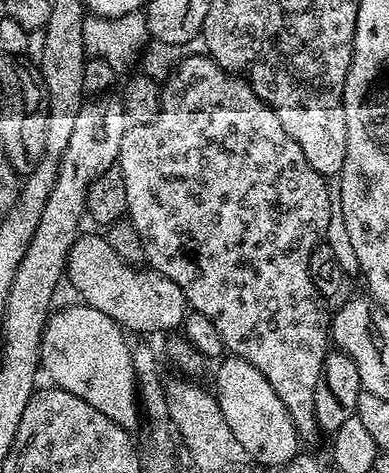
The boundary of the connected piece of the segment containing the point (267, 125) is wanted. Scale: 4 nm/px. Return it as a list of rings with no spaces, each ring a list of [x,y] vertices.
[[[209,55],[188,56],[169,72],[169,78],[161,84],[162,111],[154,123],[140,123],[127,126],[124,141],[120,141],[117,167],[122,171],[124,185],[128,189],[128,218],[136,225],[136,233],[140,233],[140,241],[144,241],[145,262],[164,277],[176,281],[184,293],[187,304],[193,310],[204,313],[216,325],[220,337],[224,341],[226,351],[231,356],[248,361],[248,365],[256,365],[268,385],[276,389],[276,397],[284,401],[284,409],[288,409],[288,417],[292,417],[292,425],[296,425],[299,440],[303,444],[314,443],[320,438],[316,421],[316,381],[320,381],[320,373],[324,365],[324,357],[331,346],[330,324],[331,312],[326,312],[327,300],[322,298],[316,285],[312,285],[312,277],[308,273],[308,257],[317,243],[323,242],[328,229],[330,206],[328,205],[327,176],[316,173],[312,165],[301,151],[300,145],[284,133],[284,125],[280,125],[280,117],[263,99],[250,88],[250,84],[240,75],[226,71],[211,59]]]

